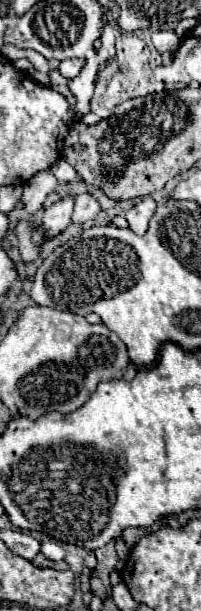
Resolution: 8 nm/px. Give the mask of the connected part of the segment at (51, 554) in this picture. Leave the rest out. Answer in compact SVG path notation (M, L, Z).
M43 543L43 545L41 545L41 553L43 553L49 561L63 561L63 559L65 559L63 549L61 549L59 545L55 545L55 543Z

